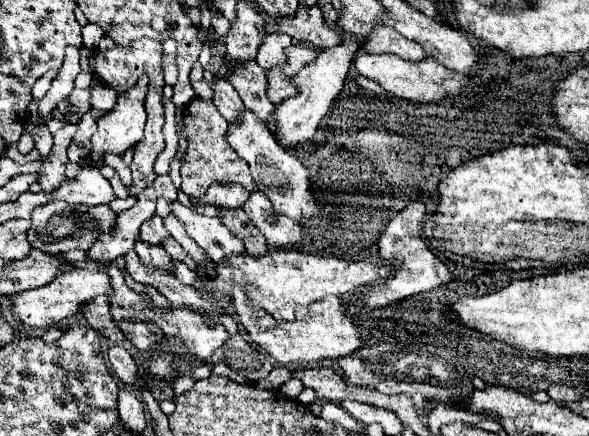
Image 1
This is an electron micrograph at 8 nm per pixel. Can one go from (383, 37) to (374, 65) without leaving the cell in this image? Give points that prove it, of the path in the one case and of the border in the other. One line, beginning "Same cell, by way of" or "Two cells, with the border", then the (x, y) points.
Two cells, with the border (360, 52), (369, 55), (396, 55), (397, 57), (400, 57), (402, 60), (407, 61), (422, 61), (425, 57), (428, 57)

